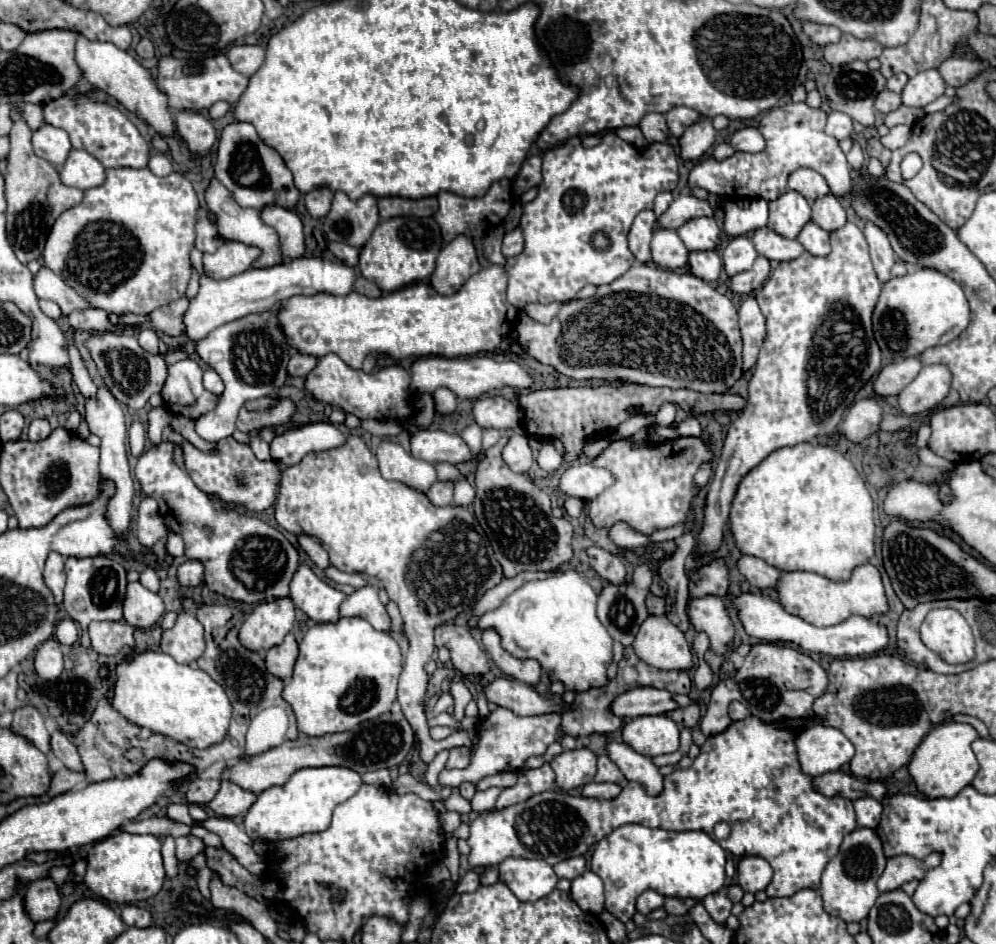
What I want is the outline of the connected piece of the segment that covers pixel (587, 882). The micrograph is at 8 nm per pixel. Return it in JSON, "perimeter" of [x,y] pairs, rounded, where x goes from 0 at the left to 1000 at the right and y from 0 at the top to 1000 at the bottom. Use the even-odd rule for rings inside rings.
{"perimeter":[[[588,922],[574,932],[574,953],[588,966],[602,968],[606,964],[606,936],[600,926]]]}

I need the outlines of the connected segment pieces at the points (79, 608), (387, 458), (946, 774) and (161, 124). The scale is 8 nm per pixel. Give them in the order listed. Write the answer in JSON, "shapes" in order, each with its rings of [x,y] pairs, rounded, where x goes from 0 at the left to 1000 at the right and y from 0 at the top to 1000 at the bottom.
{"shapes":[[[[100,587],[92,591],[68,591],[66,593],[66,623],[64,623],[64,644],[72,657],[80,661],[82,671],[80,682],[91,688],[91,680],[86,672],[86,663],[92,657],[120,657],[122,638],[127,631],[127,604],[120,595]]],[[[384,466],[378,475],[378,485],[382,492],[382,500],[390,508],[402,508],[412,517],[428,521],[438,508],[438,498],[430,489],[420,489],[412,479],[398,468]]],[[[948,765],[936,771],[920,790],[912,809],[912,818],[922,839],[928,841],[930,845],[956,845],[966,835],[970,835],[978,826],[978,820],[982,818],[982,805],[974,794],[974,786],[978,786],[980,782],[982,775],[974,767]]],[[[78,36],[76,40],[76,68],[82,74],[82,81],[98,95],[114,102],[120,110],[124,110],[131,119],[137,119],[145,129],[149,129],[161,144],[173,144],[175,131],[169,119],[169,104],[165,97],[159,95],[151,76],[127,53],[116,51],[112,44],[98,44],[88,42],[86,38]]]]}

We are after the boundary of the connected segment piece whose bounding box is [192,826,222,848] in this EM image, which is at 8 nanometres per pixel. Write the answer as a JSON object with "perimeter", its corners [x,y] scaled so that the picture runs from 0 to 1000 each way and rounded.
{"perimeter":[[[201,875],[193,877],[193,883],[195,883],[195,886],[199,886],[199,888],[203,888],[207,896],[223,898],[223,890],[221,890],[221,886],[217,886],[217,883],[213,883],[213,881],[209,881],[209,879],[205,879],[205,877],[201,877]]]}

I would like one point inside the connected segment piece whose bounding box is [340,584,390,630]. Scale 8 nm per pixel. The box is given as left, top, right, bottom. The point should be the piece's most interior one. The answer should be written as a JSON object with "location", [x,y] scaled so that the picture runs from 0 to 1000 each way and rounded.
{"location":[365,639]}

